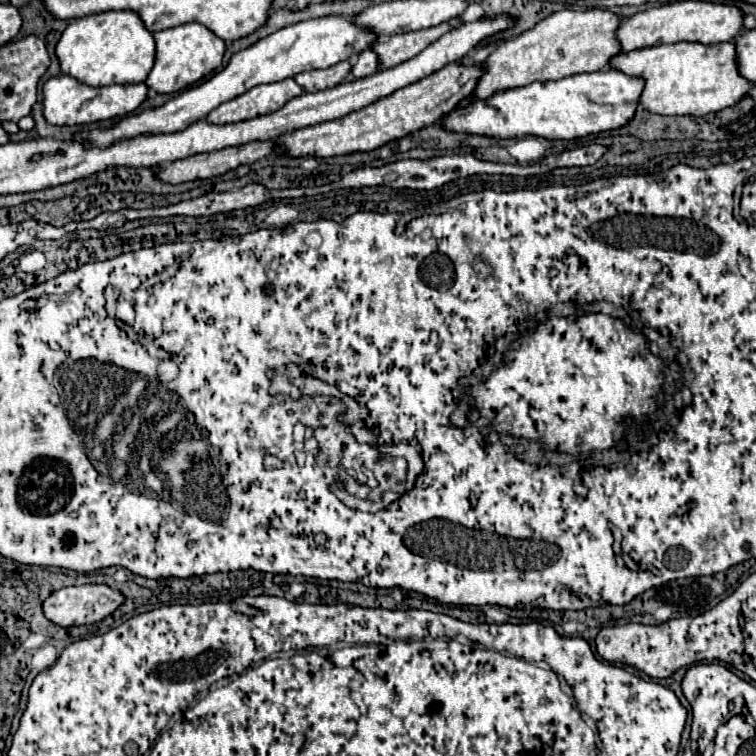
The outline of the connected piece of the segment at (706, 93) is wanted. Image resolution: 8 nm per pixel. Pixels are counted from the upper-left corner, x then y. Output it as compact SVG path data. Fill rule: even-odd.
M673 43L661 47L643 47L629 53L617 53L609 59L609 67L625 75L641 77L645 81L641 93L641 107L659 115L707 115L735 105L747 95L753 83L743 79L737 71L735 43Z

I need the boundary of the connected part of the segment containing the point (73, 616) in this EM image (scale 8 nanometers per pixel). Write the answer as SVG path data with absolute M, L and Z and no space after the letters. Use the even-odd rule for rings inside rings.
M107 585L63 587L45 599L43 613L51 623L69 628L97 623L111 615L121 603L123 595Z

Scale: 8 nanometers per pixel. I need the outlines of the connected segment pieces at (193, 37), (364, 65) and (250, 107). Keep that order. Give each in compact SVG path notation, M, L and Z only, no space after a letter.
M185 23L185 25L165 29L165 31L157 31L153 39L155 39L155 49L157 49L155 65L145 79L145 85L157 93L167 93L167 95L177 93L209 77L223 61L225 43L201 23Z
M373 49L369 51L361 51L359 55L359 61L353 65L351 69L351 75L355 79L361 79L361 77L367 77L367 75L373 75L375 71L379 69L379 61L377 61L377 53Z
M291 77L283 81L267 83L267 85L257 85L247 93L215 107L207 115L207 123L223 125L223 123L237 123L237 121L259 117L259 115L267 115L281 109L287 101L291 101L301 93L303 89Z

